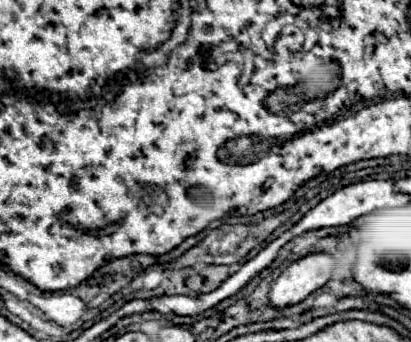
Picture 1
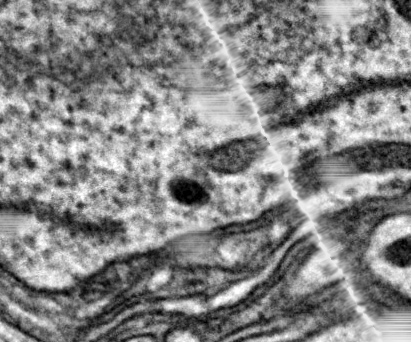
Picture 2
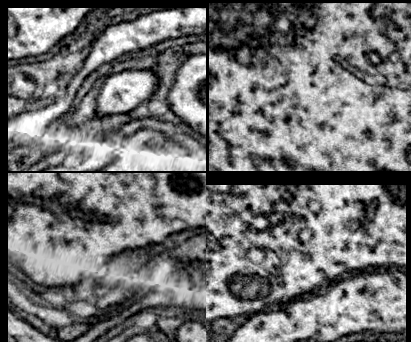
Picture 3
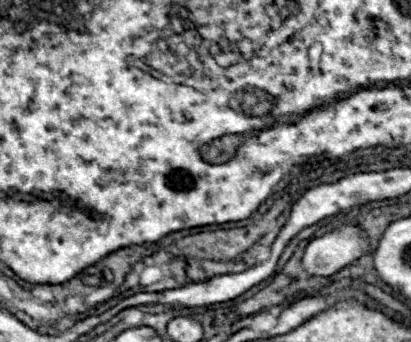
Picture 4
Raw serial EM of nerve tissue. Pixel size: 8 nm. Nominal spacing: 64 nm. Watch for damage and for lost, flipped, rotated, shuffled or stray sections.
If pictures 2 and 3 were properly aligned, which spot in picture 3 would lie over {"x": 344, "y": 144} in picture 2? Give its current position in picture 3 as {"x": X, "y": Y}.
{"x": 337, "y": 333}

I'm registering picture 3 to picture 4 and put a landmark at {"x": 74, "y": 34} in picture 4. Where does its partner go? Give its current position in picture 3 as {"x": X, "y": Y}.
{"x": 278, "y": 35}

